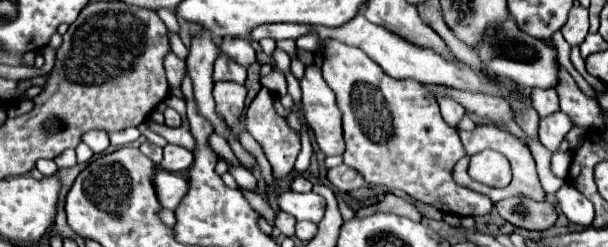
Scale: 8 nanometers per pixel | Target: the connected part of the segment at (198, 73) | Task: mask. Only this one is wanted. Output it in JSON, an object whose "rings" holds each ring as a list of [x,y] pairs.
{"rings":[[[202,28],[196,36],[192,36],[190,54],[186,60],[188,74],[192,76],[192,82],[194,82],[194,96],[196,96],[200,112],[214,124],[214,132],[228,138],[234,154],[242,166],[252,168],[256,164],[254,156],[240,146],[240,142],[234,138],[232,132],[228,132],[228,128],[224,130],[224,124],[220,124],[220,116],[216,116],[216,110],[212,108],[212,86],[214,86],[212,68],[214,68],[216,56],[218,56],[218,48],[212,42],[212,34],[206,28]]]}

